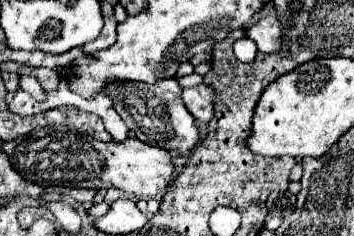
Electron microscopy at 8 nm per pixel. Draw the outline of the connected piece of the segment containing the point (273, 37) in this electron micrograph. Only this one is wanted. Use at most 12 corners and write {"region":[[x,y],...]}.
{"region":[[274,16],[260,18],[246,36],[260,52],[282,50],[284,26]]}

